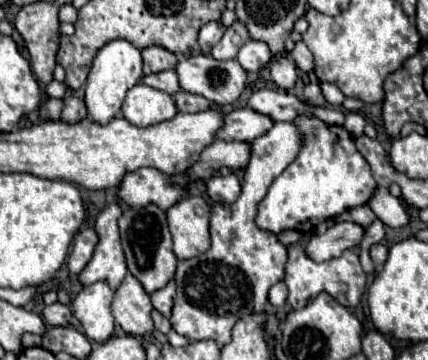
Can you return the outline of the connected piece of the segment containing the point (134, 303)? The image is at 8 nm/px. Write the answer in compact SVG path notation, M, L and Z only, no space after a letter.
M129 272L123 284L115 292L115 300L111 304L111 312L115 322L131 336L145 336L153 330L151 324L151 300L143 290L141 282Z

